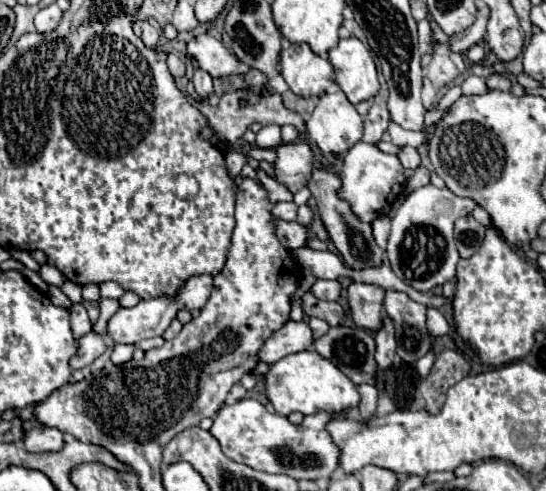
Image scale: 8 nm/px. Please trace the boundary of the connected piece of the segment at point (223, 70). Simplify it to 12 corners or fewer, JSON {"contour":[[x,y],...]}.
{"contour":[[211,35],[193,37],[187,53],[211,77],[245,75],[247,67]]}

